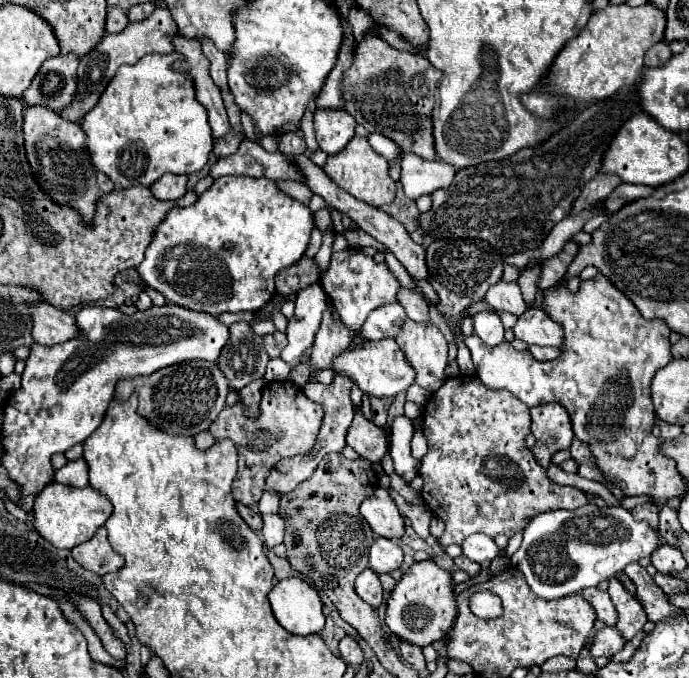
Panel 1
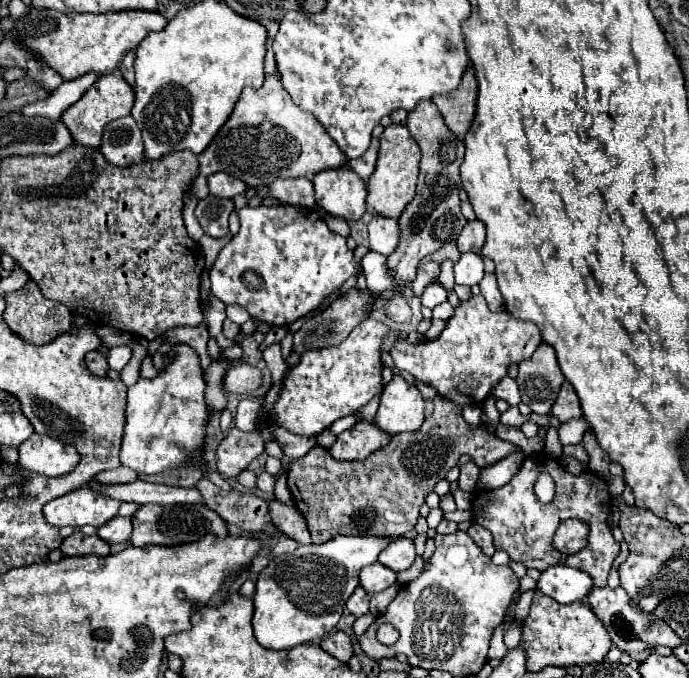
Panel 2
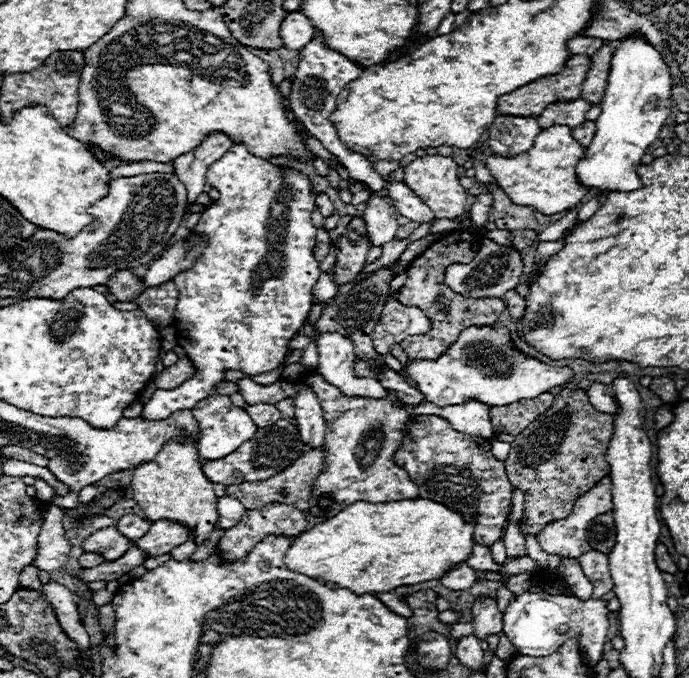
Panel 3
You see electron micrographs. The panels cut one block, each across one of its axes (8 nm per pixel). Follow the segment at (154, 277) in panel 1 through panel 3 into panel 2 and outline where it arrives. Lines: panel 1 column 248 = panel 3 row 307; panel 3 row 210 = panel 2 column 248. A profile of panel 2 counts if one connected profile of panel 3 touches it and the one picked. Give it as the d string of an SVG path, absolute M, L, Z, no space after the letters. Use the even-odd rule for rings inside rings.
M244 206L238 212L240 232L220 250L210 270L210 290L224 304L244 306L254 320L266 324L292 324L320 306L334 290L338 290L348 278L362 274L352 250L346 246L346 238L332 232L316 210L300 206Z

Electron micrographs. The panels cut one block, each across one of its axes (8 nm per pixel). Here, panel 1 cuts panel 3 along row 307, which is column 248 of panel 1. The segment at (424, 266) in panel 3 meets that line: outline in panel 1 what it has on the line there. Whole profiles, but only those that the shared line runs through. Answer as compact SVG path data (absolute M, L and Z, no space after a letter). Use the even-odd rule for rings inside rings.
M290 380L282 382L268 382L262 390L260 400L260 414L256 418L244 416L244 406L234 404L224 408L214 424L208 428L208 432L214 436L216 442L220 440L232 440L238 452L238 472L232 484L232 496L234 500L250 506L258 500L258 482L266 478L268 468L274 466L274 462L282 458L292 456L306 456L318 438L318 432L322 428L322 406L314 404L296 384Z

